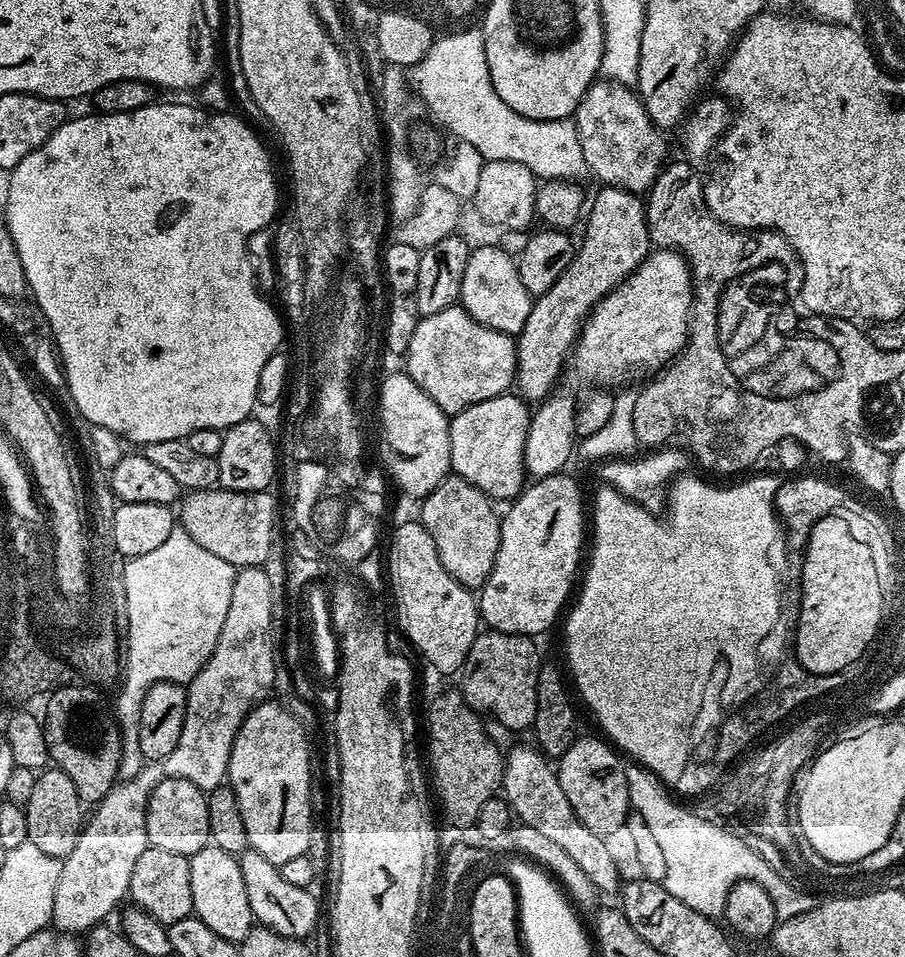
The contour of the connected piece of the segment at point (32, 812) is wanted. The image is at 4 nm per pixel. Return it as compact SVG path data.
M55 766L45 767L37 775L30 798L23 806L29 844L38 846L42 854L57 858L68 856L70 850L74 850L76 839L86 820L86 812L78 798L78 790L74 790L74 782L66 778L64 771Z

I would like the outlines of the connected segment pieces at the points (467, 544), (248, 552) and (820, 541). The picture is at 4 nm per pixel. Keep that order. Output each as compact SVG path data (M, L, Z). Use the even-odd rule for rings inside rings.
M449 474L442 482L438 482L438 486L434 486L429 496L423 497L421 504L424 505L420 508L418 519L430 534L430 538L434 538L438 558L442 558L442 566L446 566L450 578L454 578L463 588L469 590L483 588L484 583L490 578L490 570L494 570L494 562L500 545L501 517L498 512L496 516L495 510L492 509L495 508L493 501L488 499L485 492L478 490L478 486L466 482L466 478Z
M217 487L206 491L189 491L181 499L178 520L182 522L181 529L190 534L198 546L230 562L232 567L238 570L261 567L276 537L274 526L278 504L272 494L268 490L240 492Z
M824 518L818 521L814 526L814 530L810 530L806 541L804 564L801 566L800 613L795 628L794 653L797 663L805 671L814 675L831 676L835 672L843 671L848 665L848 660L856 660L856 657L861 657L862 650L870 647L872 642L877 639L876 631L880 628L880 619L884 616L886 602L880 597L880 588L876 588L876 572L872 572L872 560L868 560L868 552L864 552L864 548L860 548L860 544L856 544L856 540L852 540L852 536L848 536L848 528L844 528L844 524L840 524L840 520Z

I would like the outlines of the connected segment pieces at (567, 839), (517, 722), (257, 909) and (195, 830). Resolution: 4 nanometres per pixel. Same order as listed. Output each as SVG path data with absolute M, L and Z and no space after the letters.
M513 745L508 750L511 751L507 751L505 755L502 782L505 799L511 805L515 817L551 841L555 841L589 876L601 895L615 895L621 889L622 879L604 845L603 837L581 824L562 791L553 765L547 761L544 754L531 745L515 746Z
M484 630L470 646L470 654L464 660L462 677L464 701L475 712L502 722L519 734L523 728L531 729L536 723L538 710L538 674L542 659L536 653L531 639L526 636L511 636L508 632Z
M251 850L239 853L242 882L246 882L246 898L250 898L250 910L257 925L283 936L308 938L316 928L320 908L307 888L299 888L282 878L279 867L271 864L262 854Z
M166 778L154 786L148 799L146 830L148 843L158 850L171 850L174 854L192 857L195 852L209 847L208 798L194 782L186 778Z

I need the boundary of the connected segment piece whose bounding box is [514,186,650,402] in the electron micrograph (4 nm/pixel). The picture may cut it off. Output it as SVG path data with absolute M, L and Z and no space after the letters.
M604 186L596 197L591 197L590 207L586 212L584 224L584 241L579 241L571 262L562 270L562 274L546 290L546 294L535 297L530 314L522 326L516 340L516 378L515 387L525 401L540 402L553 391L556 379L562 376L566 368L566 361L571 357L576 340L580 336L585 320L592 313L592 308L606 294L613 292L620 283L648 257L650 241L648 239L648 218L646 204L637 193L628 192L624 188Z

